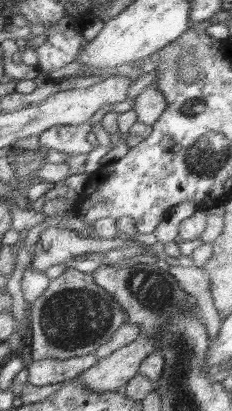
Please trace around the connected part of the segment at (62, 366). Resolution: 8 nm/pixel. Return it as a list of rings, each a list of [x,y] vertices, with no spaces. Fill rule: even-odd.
[[[90,353],[62,360],[58,360],[58,358],[33,360],[31,364],[26,366],[29,372],[27,382],[38,387],[46,386],[46,384],[64,383],[81,375],[94,364],[98,364],[100,359]]]

